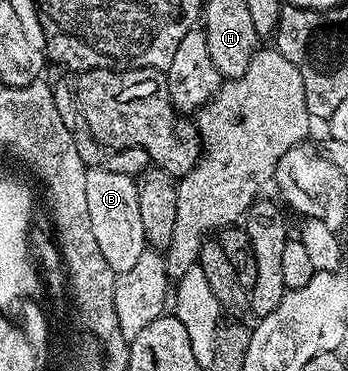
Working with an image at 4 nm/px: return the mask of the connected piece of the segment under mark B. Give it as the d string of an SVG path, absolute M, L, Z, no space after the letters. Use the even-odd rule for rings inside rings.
M87 169L86 190L88 194L88 215L92 218L92 231L96 234L96 243L104 259L108 259L108 267L112 267L115 274L132 271L136 259L147 249L144 235L144 222L140 220L140 199L138 198L138 182L128 175L116 175L116 171L103 169Z

